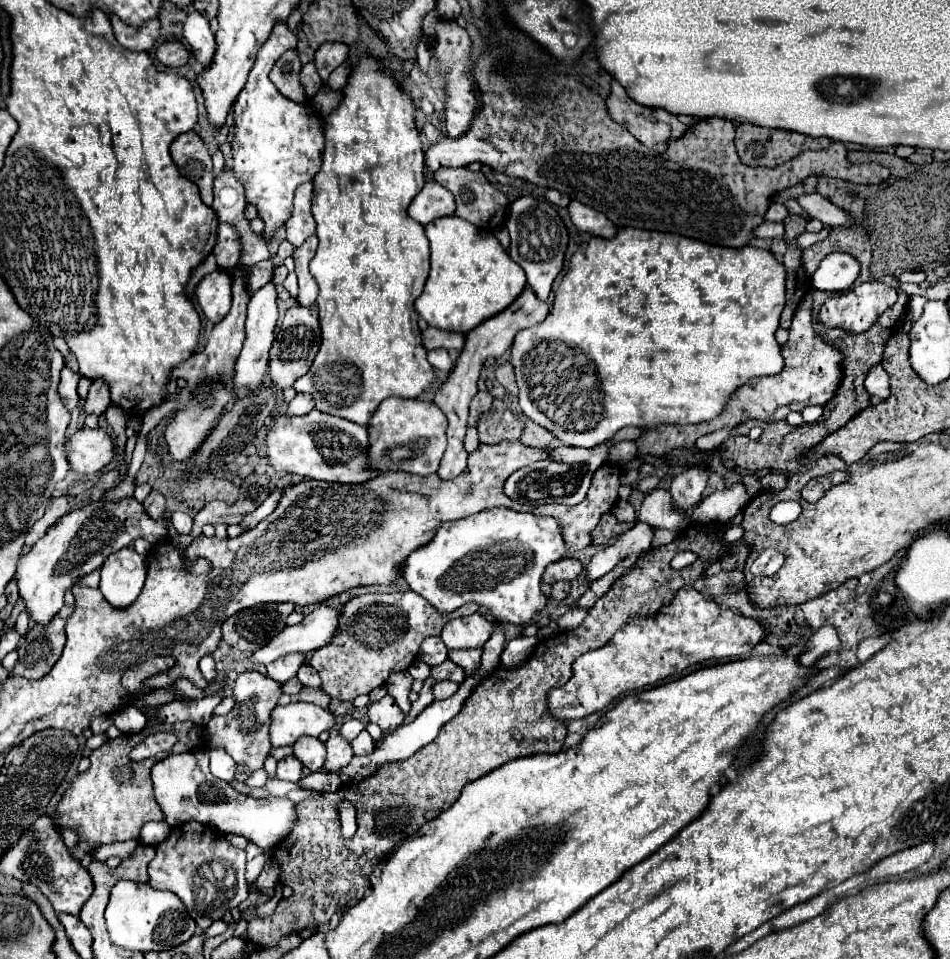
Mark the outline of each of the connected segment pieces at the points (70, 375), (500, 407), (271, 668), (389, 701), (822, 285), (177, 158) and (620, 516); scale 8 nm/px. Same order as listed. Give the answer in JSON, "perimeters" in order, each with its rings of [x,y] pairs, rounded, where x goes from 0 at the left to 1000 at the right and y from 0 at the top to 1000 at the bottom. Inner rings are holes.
{"perimeters":[[[[74,383],[65,385],[65,395],[63,395],[61,410],[63,410],[63,414],[65,414],[65,420],[67,420],[72,426],[78,426],[78,424],[82,422],[82,418],[84,418],[82,408],[80,408],[82,395],[84,395],[84,393],[82,393]]],[[[520,416],[520,422],[503,439],[505,462],[526,462],[531,458],[543,460],[549,452],[549,439],[533,426],[528,416]]],[[[305,681],[301,685],[295,685],[288,691],[280,693],[282,706],[284,708],[291,708],[293,712],[301,712],[303,708],[312,706],[312,702],[314,702],[314,698],[316,698],[316,693],[320,689],[322,689],[322,685],[320,683],[314,683],[314,681]]],[[[406,725],[404,729],[396,731],[387,739],[389,753],[396,754],[401,760],[417,760],[425,752],[425,743],[415,731],[413,725]],[[398,743],[398,746],[396,746]]],[[[874,264],[865,270],[863,278],[855,287],[855,295],[859,301],[884,306],[897,299],[905,285],[905,276],[893,264]]],[[[192,139],[179,153],[179,162],[192,182],[211,195],[213,210],[221,216],[223,214],[223,189],[225,189],[225,174],[223,164],[215,151],[215,147],[204,139]]],[[[651,522],[644,531],[644,535],[648,537],[648,541],[653,545],[663,545],[669,541],[669,535],[667,535],[667,529],[661,525],[661,522]]]]}

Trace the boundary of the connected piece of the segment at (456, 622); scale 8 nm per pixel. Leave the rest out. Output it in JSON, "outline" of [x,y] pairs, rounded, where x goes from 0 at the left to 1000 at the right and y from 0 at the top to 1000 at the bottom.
{"outline":[[[499,639],[495,643],[474,645],[465,656],[465,668],[472,677],[493,677],[493,675],[507,675],[516,664],[516,648]]]}

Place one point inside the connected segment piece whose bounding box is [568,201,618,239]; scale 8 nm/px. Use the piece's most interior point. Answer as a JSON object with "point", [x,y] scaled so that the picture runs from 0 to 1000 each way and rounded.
{"point":[616,227]}

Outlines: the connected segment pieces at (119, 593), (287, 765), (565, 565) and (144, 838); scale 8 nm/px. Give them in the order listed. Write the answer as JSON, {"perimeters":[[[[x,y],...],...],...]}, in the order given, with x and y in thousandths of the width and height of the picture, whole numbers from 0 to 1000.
{"perimeters":[[[[139,570],[120,575],[107,589],[105,616],[120,633],[135,633],[143,627],[154,604],[154,583]]],[[[301,789],[297,794],[293,794],[293,802],[291,802],[291,810],[293,812],[299,812],[299,814],[316,814],[318,810],[318,804],[320,804],[320,798],[309,789]]],[[[594,581],[589,585],[583,585],[575,591],[573,595],[573,608],[583,608],[583,606],[589,606],[589,604],[600,604],[604,606],[611,597],[613,597],[613,587],[608,583],[602,583],[602,581]]],[[[158,856],[149,862],[147,867],[147,877],[152,881],[160,881],[164,883],[166,879],[171,879],[175,875],[175,871],[179,871],[179,862],[175,856]]]]}

